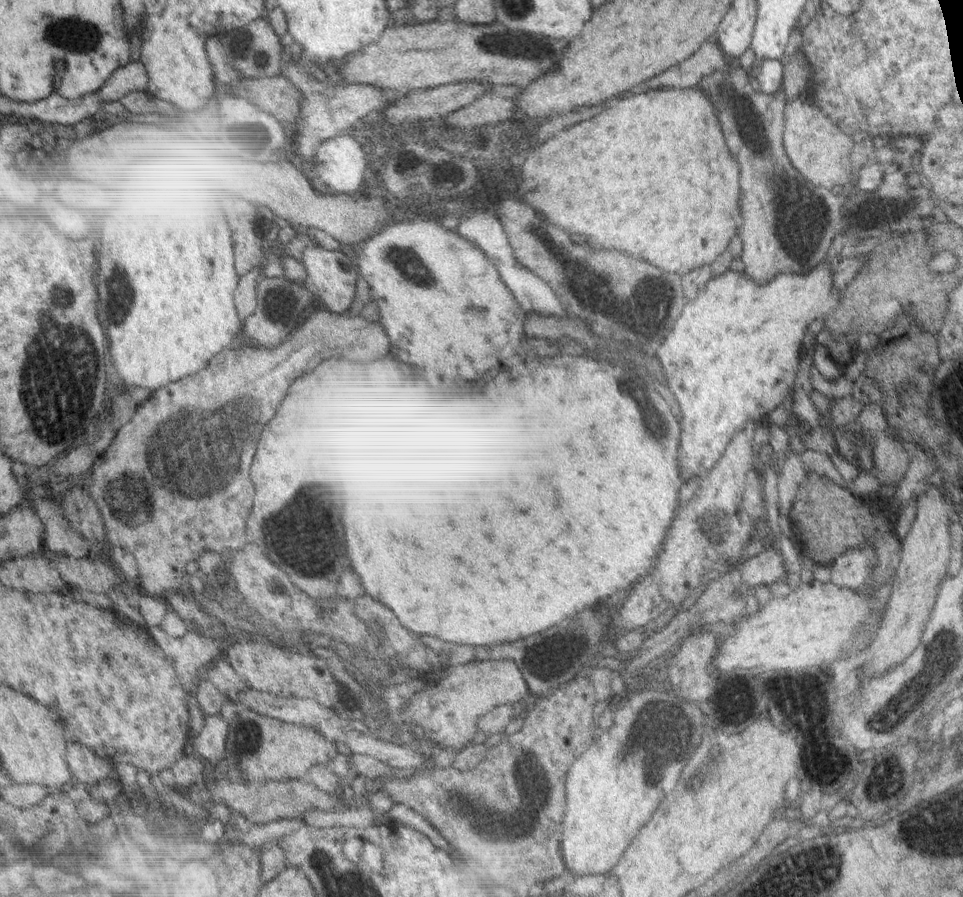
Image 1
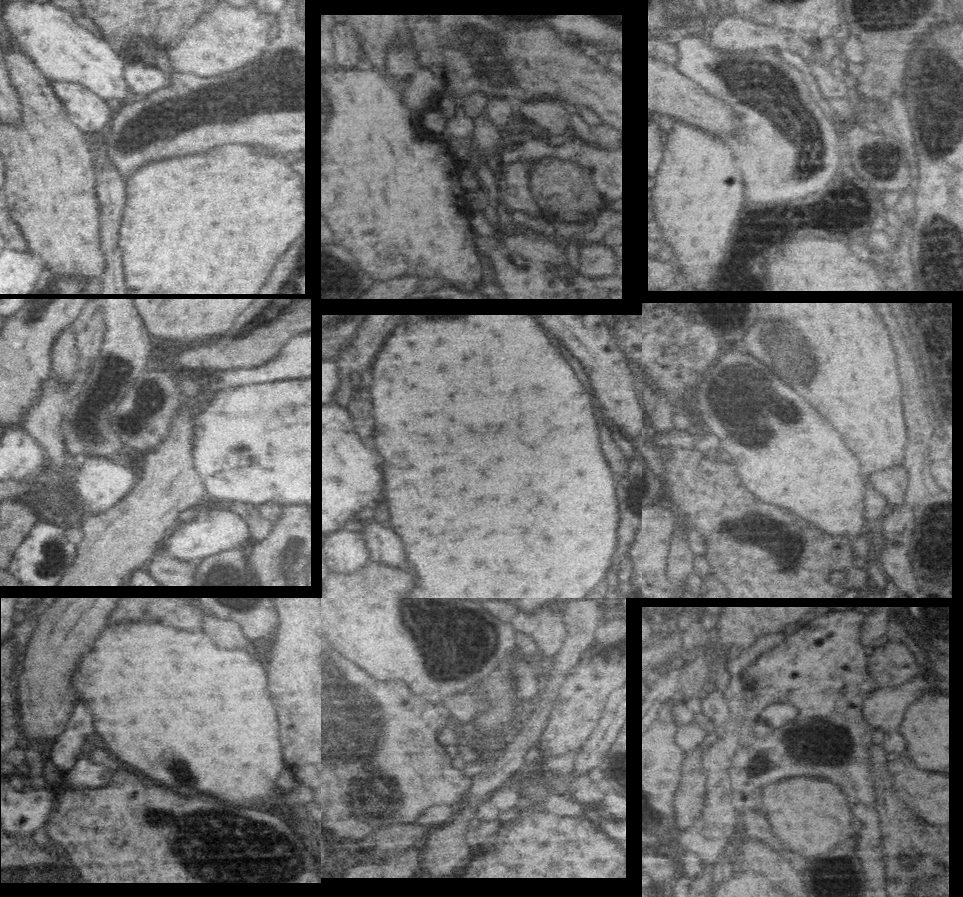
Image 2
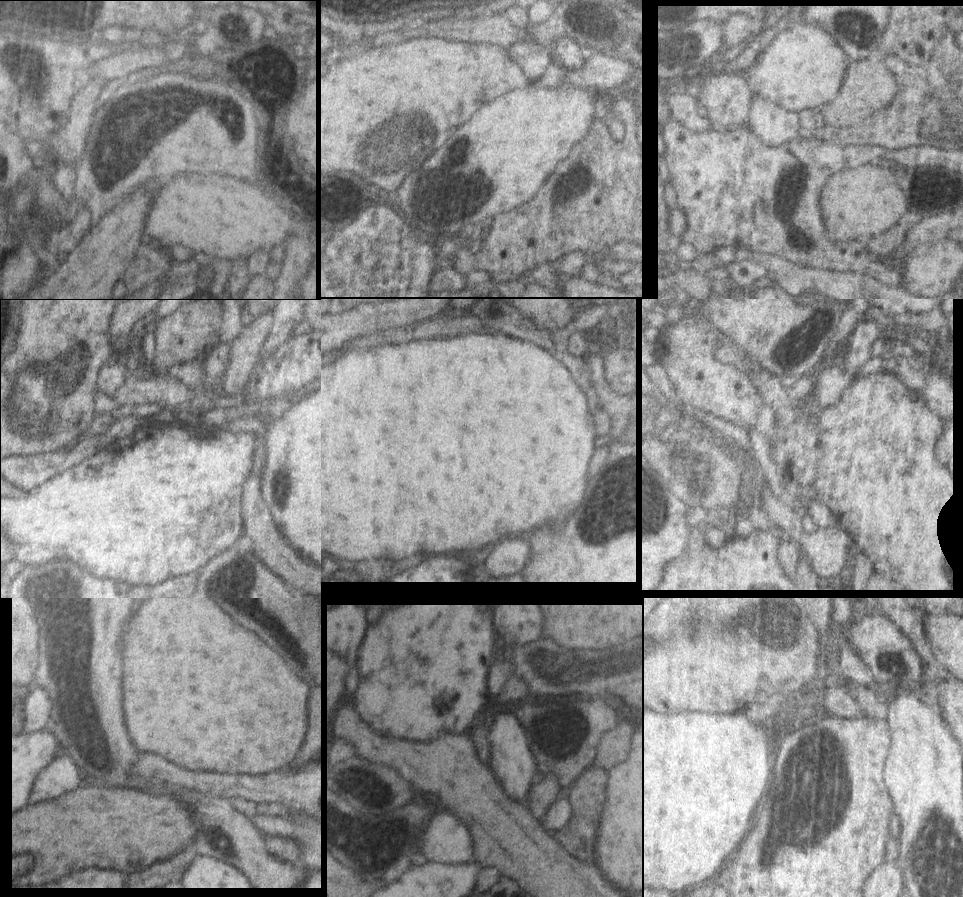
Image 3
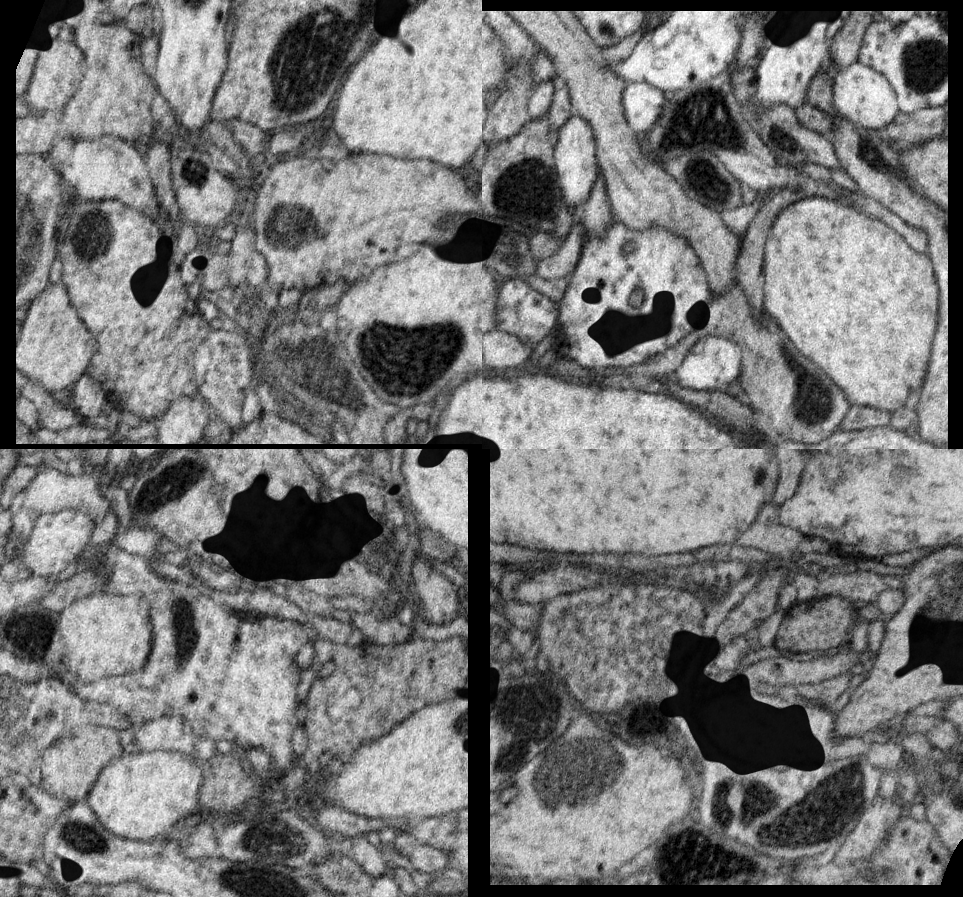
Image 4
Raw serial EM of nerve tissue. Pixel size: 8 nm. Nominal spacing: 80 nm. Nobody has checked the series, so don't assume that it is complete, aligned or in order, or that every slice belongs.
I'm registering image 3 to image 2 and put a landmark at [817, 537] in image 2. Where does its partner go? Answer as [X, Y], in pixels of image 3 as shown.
[576, 146]

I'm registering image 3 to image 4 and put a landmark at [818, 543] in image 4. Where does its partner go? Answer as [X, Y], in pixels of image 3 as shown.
[201, 428]

